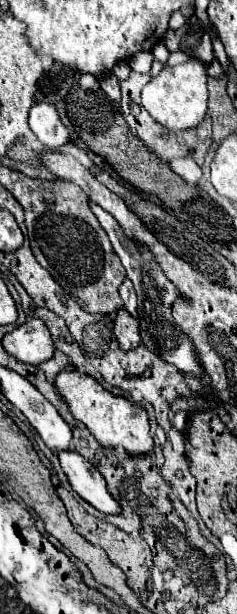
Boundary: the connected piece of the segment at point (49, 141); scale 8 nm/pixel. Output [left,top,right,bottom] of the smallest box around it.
[29,103,69,149]

